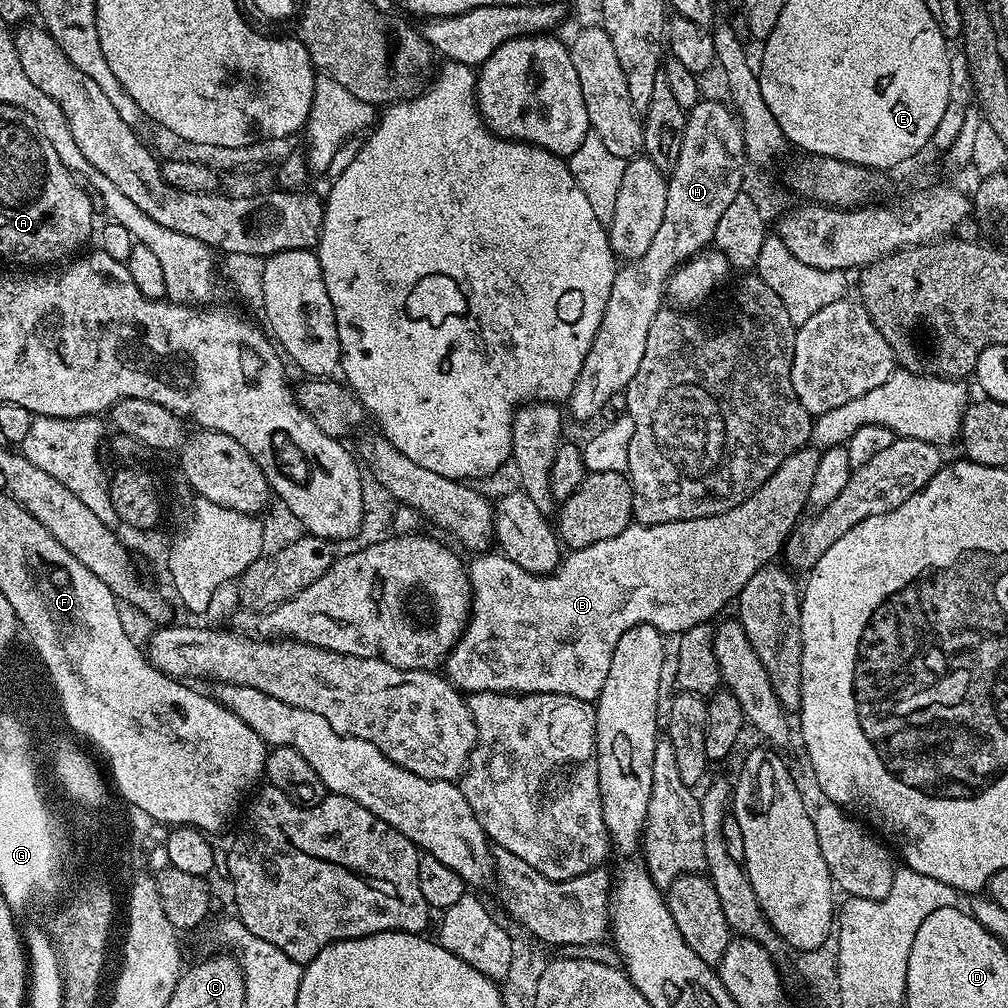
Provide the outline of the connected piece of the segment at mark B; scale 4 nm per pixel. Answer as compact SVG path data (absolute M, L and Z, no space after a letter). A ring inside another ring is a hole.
M805 446L799 448L797 452L792 452L770 474L770 478L764 483L758 491L751 493L739 502L732 505L731 508L725 508L724 511L716 516L694 516L691 518L673 518L664 520L661 524L641 524L633 522L629 524L622 534L614 534L614 538L606 538L602 542L594 542L585 548L577 548L569 551L567 555L560 560L555 571L549 571L547 574L540 572L527 572L522 570L510 558L503 554L476 554L471 557L472 565L467 565L466 571L468 581L472 587L472 611L468 618L468 623L464 626L464 631L460 634L460 639L448 653L442 668L446 673L447 679L452 681L455 688L460 689L461 693L471 694L473 692L511 692L513 694L523 694L525 692L553 692L563 696L573 696L579 700L595 701L600 695L600 683L606 678L610 670L610 658L618 638L630 626L639 624L649 624L657 628L661 634L676 632L683 634L699 624L708 624L711 616L716 616L728 603L735 601L740 595L740 591L754 578L754 574L759 572L769 562L781 555L782 547L790 533L797 527L796 519L803 514L804 508L808 504L808 495L810 494L810 482L814 478L814 470L818 470L821 449L816 446Z

